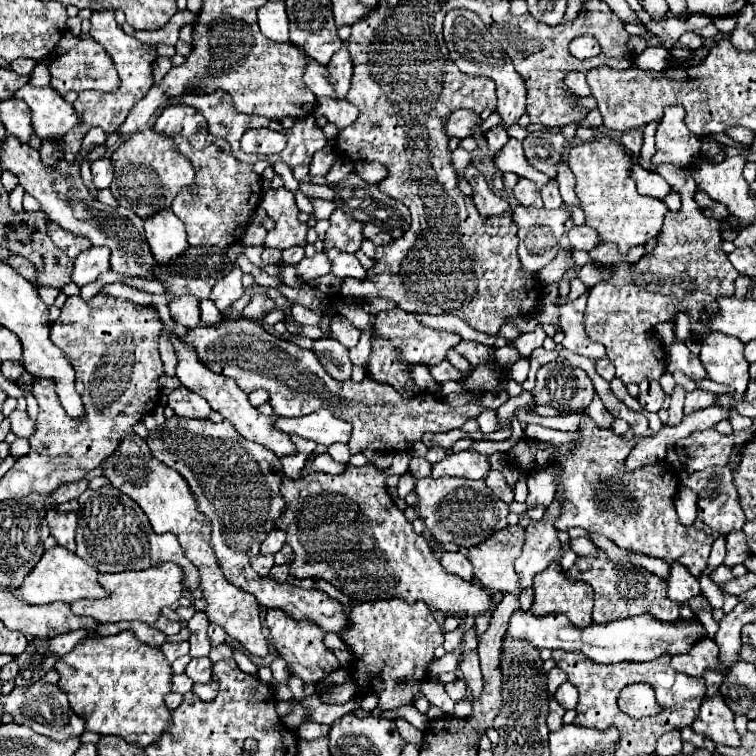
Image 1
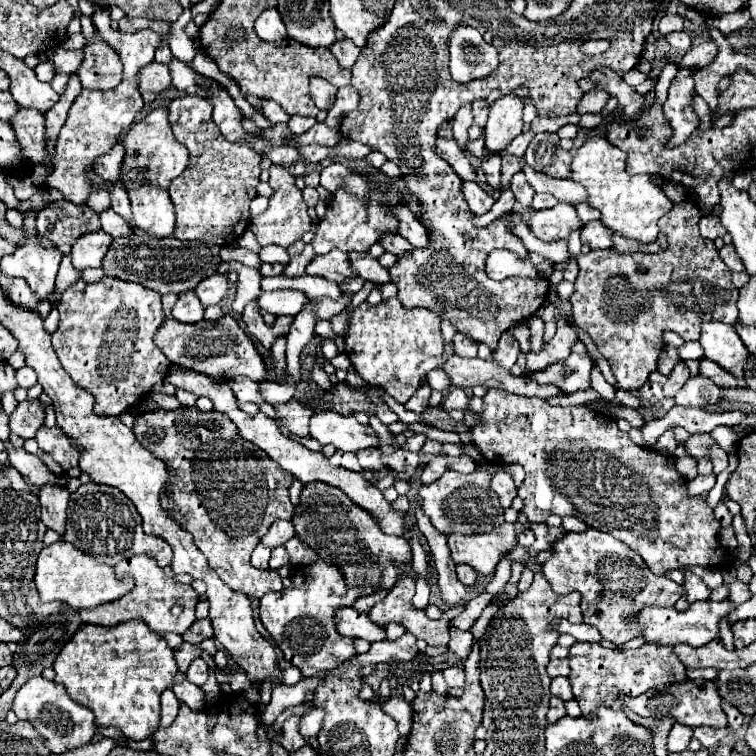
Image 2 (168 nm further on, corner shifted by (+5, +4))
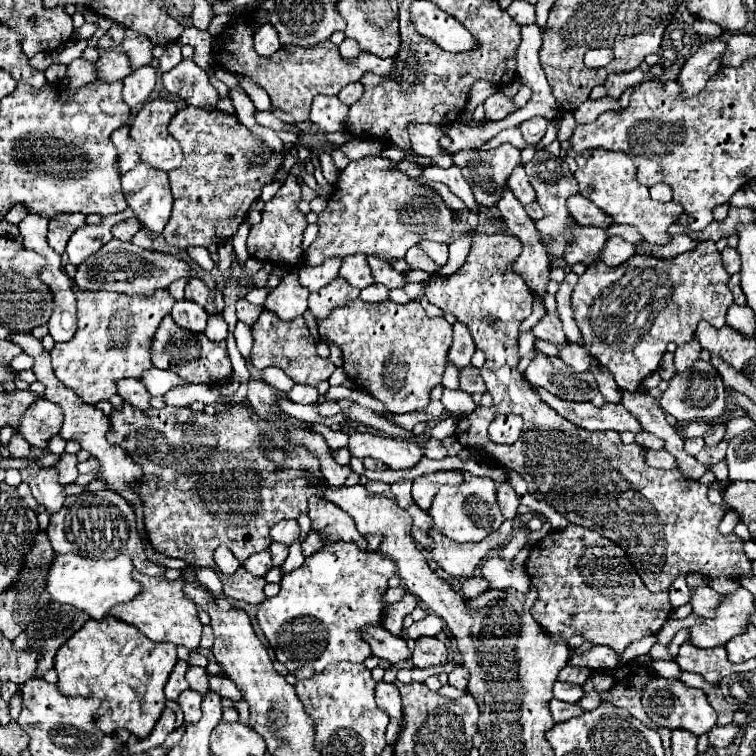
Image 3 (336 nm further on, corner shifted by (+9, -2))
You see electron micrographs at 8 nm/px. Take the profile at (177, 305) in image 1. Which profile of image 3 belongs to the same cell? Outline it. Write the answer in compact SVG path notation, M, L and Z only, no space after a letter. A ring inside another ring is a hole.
M180 300L172 308L172 318L180 328L186 328L190 332L204 332L208 314L202 306L198 306L190 300Z

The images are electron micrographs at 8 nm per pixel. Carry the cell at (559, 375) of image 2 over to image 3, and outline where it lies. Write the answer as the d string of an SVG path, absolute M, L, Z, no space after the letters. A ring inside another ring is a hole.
M572 342L566 344L566 348L558 354L558 358L562 358L568 366L572 366L574 372L584 372L592 364L592 358L590 358L588 350L578 346L578 344L572 344Z

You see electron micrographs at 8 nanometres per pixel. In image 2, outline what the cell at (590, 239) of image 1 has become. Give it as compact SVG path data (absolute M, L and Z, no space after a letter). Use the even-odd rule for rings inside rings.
M590 220L588 224L584 224L580 240L590 248L612 248L612 232L606 230L600 220Z

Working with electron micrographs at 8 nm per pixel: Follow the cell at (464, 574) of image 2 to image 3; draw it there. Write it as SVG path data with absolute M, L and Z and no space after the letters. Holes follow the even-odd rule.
M470 576L470 578L462 580L460 590L462 590L462 594L464 594L466 598L472 600L472 598L478 598L480 594L484 594L484 592L488 590L488 584L484 582L482 576Z

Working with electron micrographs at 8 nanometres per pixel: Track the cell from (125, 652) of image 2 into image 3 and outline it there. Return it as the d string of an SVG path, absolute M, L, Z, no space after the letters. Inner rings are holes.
M106 616L104 620L90 618L82 630L74 632L72 638L68 638L62 644L62 650L56 654L54 670L58 672L58 688L66 696L96 696L104 698L100 710L98 710L98 728L106 730L106 734L116 732L118 728L130 730L138 738L146 738L154 724L158 722L166 698L164 698L164 684L168 682L168 676L178 662L176 658L176 646L174 644L156 644L140 634L138 628L124 624L122 620L116 620L114 616Z

